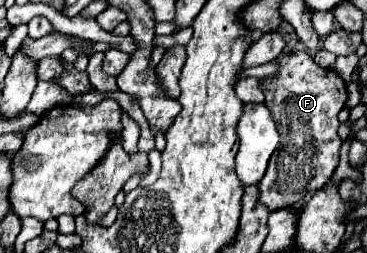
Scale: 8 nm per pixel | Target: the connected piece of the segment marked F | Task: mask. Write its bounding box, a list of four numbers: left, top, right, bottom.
[260,51,348,209]

